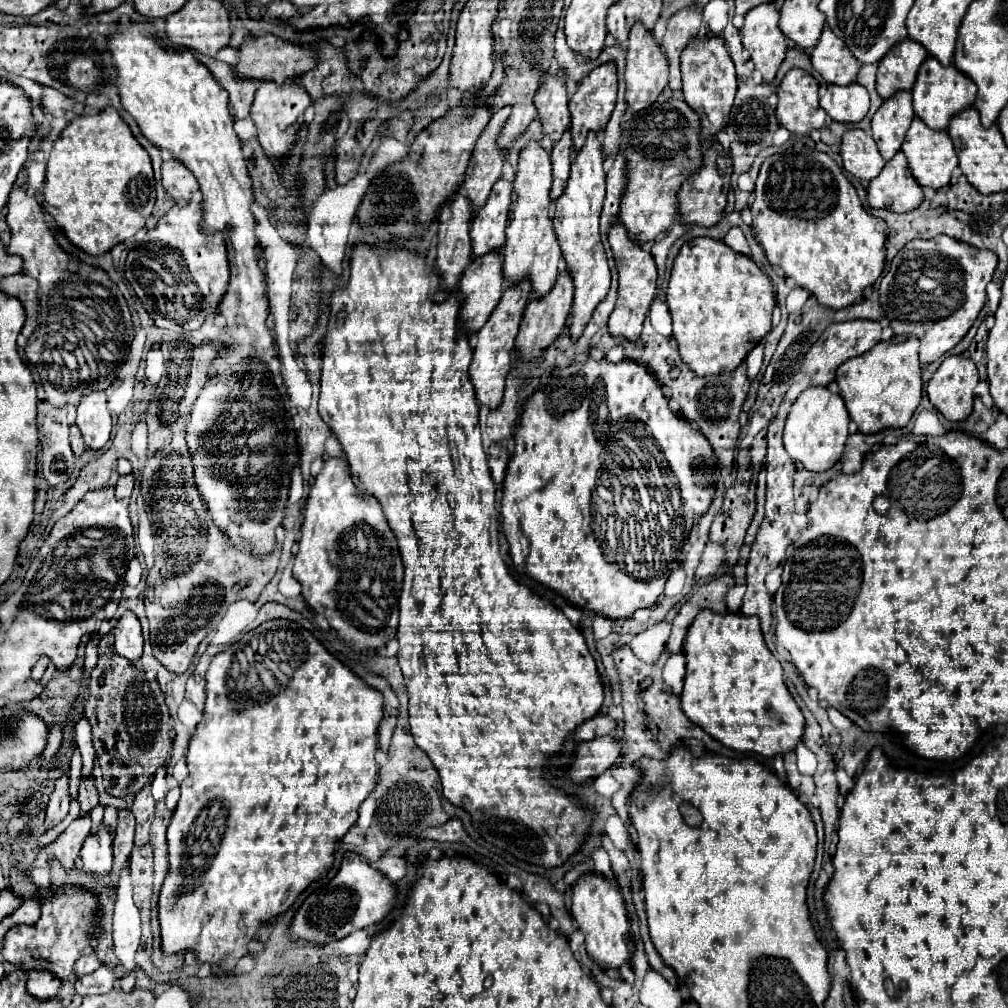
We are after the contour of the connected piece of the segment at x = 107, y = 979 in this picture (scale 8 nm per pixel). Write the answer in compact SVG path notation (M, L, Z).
M104 964L98 970L94 970L86 976L80 976L76 980L76 992L82 996L106 994L114 988L118 988L118 978L114 974L114 966L110 966L110 964Z

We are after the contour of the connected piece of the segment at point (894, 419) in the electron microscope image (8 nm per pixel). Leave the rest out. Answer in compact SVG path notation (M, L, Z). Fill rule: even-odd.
M878 342L864 356L846 360L836 370L840 396L846 402L850 418L864 434L874 434L884 428L902 428L910 422L922 398L922 378L918 362L918 342Z

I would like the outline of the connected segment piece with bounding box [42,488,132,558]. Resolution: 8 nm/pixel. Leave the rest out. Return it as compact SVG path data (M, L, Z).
M102 488L96 492L88 492L74 506L72 512L60 518L42 546L42 548L48 548L46 552L42 552L42 558L44 554L50 554L52 548L56 548L62 540L70 538L70 534L84 532L88 528L116 528L126 538L130 538L132 524L128 518L128 506L114 496L114 488Z

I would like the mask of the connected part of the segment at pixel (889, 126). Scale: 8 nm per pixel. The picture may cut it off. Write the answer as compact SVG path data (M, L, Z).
M898 92L894 100L884 100L872 116L872 136L884 160L890 160L902 146L902 140L914 118L912 94Z

